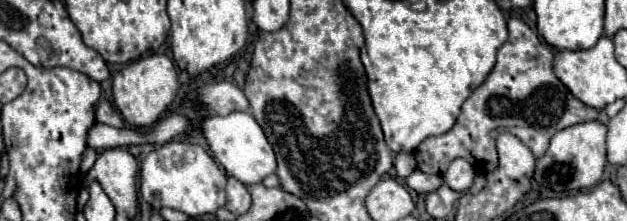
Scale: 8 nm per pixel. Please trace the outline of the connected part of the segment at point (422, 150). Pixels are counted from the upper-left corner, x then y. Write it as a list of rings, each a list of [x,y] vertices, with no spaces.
[[[510,18],[508,20],[508,40],[498,48],[498,60],[494,70],[488,74],[488,78],[484,80],[482,86],[478,86],[470,98],[462,104],[462,114],[458,116],[454,128],[442,136],[434,136],[434,138],[426,138],[416,150],[414,150],[414,158],[418,164],[418,170],[426,172],[426,174],[444,174],[444,170],[448,168],[448,164],[456,158],[464,158],[468,162],[472,162],[474,170],[478,174],[488,174],[492,170],[496,170],[498,166],[498,152],[496,152],[496,136],[500,132],[514,132],[530,150],[536,158],[542,156],[542,152],[546,152],[550,138],[558,132],[564,130],[568,126],[574,124],[582,124],[582,122],[590,122],[590,120],[598,120],[598,110],[582,104],[578,98],[574,98],[570,94],[570,90],[554,76],[552,72],[552,58],[554,58],[554,50],[552,46],[548,46],[546,42],[542,42],[538,38],[538,34],[534,34],[522,20],[518,18]]]

